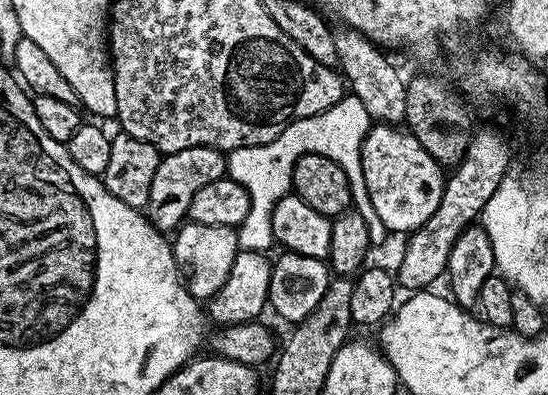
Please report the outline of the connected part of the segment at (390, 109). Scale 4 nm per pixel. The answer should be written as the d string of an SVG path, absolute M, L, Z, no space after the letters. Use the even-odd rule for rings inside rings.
M348 28L334 29L335 48L339 59L339 70L351 91L352 97L358 98L367 108L370 119L377 124L401 124L405 121L406 79L393 67L386 51L365 38L358 30Z

